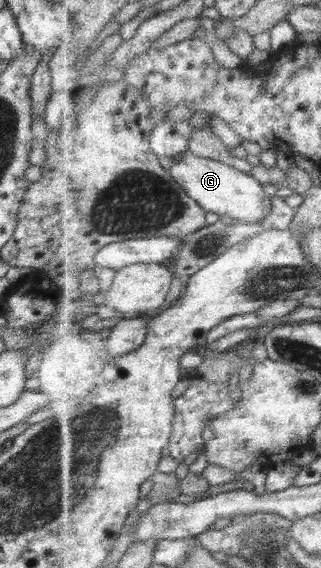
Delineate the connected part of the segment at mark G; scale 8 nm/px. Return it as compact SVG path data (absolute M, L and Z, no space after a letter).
M192 150L183 153L168 165L172 175L184 189L199 201L204 209L217 213L220 216L231 216L235 220L249 222L262 221L273 210L273 197L266 194L265 185L252 174L243 172L226 162L200 157Z

